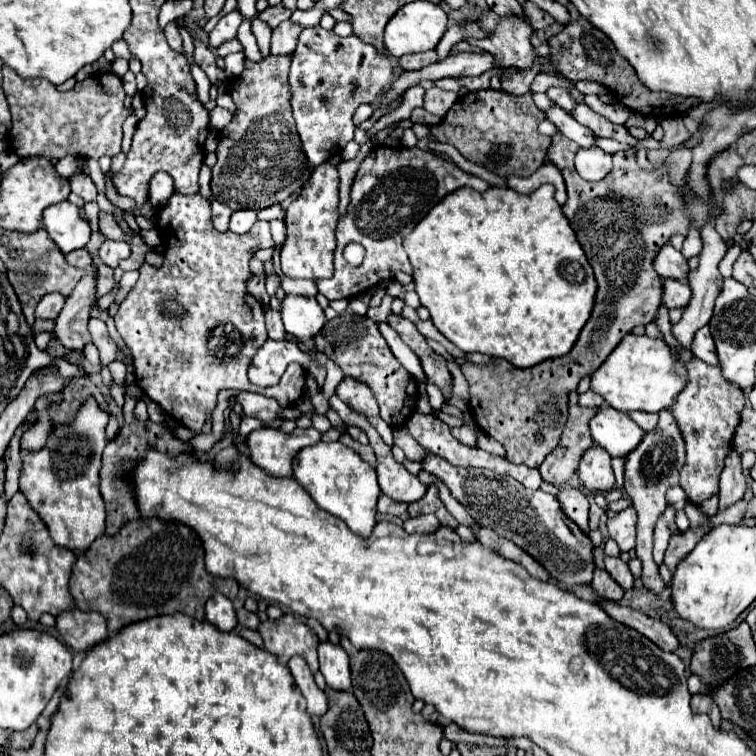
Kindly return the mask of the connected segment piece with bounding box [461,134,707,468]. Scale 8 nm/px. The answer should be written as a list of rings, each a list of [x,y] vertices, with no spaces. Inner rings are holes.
[[[555,134],[553,144],[549,148],[549,160],[557,164],[557,168],[561,170],[565,178],[569,198],[563,206],[563,212],[569,218],[571,228],[575,230],[595,270],[595,278],[599,284],[595,308],[593,308],[589,322],[585,324],[577,344],[573,346],[569,354],[561,358],[543,360],[531,368],[515,368],[507,360],[497,360],[497,358],[493,358],[487,364],[467,364],[467,362],[461,364],[461,372],[467,378],[469,390],[471,390],[469,410],[477,426],[481,428],[481,432],[493,436],[499,444],[505,446],[509,462],[525,464],[529,468],[539,468],[545,456],[557,446],[561,432],[565,428],[565,422],[567,422],[567,414],[569,414],[569,392],[579,386],[585,374],[595,372],[603,364],[603,360],[613,352],[613,348],[621,342],[625,334],[629,334],[639,324],[645,326],[653,322],[657,308],[661,306],[661,278],[653,270],[653,258],[657,250],[665,242],[669,242],[669,238],[675,232],[687,232],[693,218],[697,222],[697,228],[701,228],[707,220],[707,206],[691,190],[689,190],[689,200],[685,200],[685,196],[681,196],[681,192],[677,192],[677,188],[669,182],[665,164],[661,168],[655,168],[655,172],[647,172],[637,166],[633,156],[625,158],[621,152],[617,152],[613,170],[601,182],[585,182],[573,166],[573,158],[578,149],[579,146],[571,142],[569,138],[565,138],[563,134]],[[539,434],[543,438],[541,442],[537,442]]]

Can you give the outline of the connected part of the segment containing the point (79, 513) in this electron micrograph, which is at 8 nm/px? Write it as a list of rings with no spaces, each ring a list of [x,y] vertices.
[[[89,398],[85,406],[81,406],[81,414],[69,426],[55,426],[47,444],[39,452],[21,454],[21,478],[19,492],[25,494],[29,506],[41,516],[47,524],[47,530],[57,542],[57,546],[65,546],[69,550],[87,550],[95,538],[105,534],[105,506],[99,492],[99,470],[101,470],[101,454],[105,448],[105,426],[109,422],[109,414],[97,406],[95,398]]]

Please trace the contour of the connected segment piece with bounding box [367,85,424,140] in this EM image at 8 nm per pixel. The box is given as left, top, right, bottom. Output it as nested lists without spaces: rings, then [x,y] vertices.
[[[413,86],[403,96],[402,104],[395,111],[382,116],[374,126],[367,131],[368,140],[372,138],[377,132],[387,128],[390,124],[404,120],[410,119],[411,113],[414,108],[422,107],[422,93],[424,89],[419,86]]]

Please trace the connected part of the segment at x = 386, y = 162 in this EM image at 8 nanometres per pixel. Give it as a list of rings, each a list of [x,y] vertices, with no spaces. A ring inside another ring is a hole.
[[[403,146],[373,148],[355,176],[349,212],[339,220],[337,226],[335,274],[327,280],[317,280],[319,294],[327,296],[329,300],[355,298],[359,294],[365,294],[369,288],[391,280],[393,274],[399,270],[405,274],[413,274],[409,258],[401,246],[401,238],[411,234],[417,222],[423,220],[429,210],[445,198],[445,194],[455,192],[463,186],[479,192],[489,188],[487,182],[463,172],[453,162],[447,162],[431,152]],[[351,242],[357,242],[365,248],[365,258],[361,266],[351,266],[343,258],[343,248]]]

